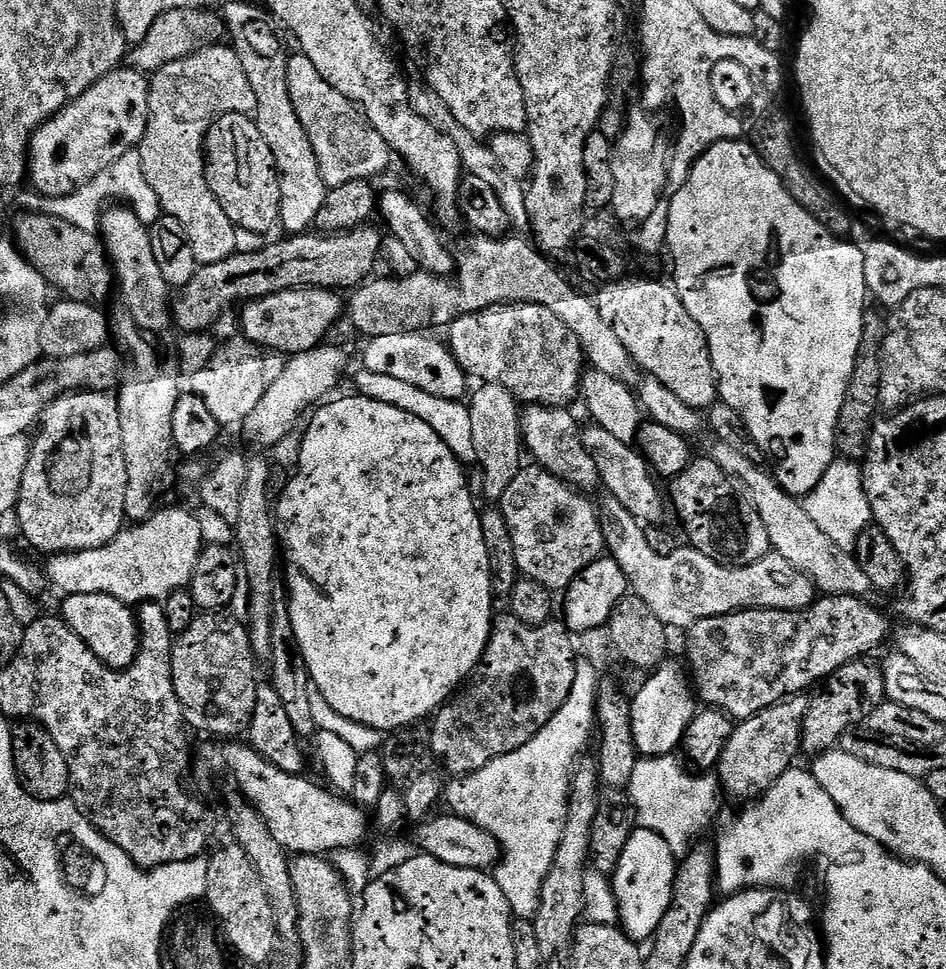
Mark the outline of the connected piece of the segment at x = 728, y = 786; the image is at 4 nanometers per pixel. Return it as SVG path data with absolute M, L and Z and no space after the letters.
M773 706L762 710L749 720L739 721L732 729L730 742L718 765L718 779L723 791L740 800L751 801L773 788L792 767L792 759L801 755L804 739L804 713L801 708Z

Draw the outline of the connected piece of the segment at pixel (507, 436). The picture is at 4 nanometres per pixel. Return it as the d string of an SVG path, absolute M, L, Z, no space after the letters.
M497 384L479 385L476 393L471 393L467 401L470 414L471 433L474 434L474 450L476 451L475 463L484 471L484 492L489 496L489 501L499 502L506 494L506 486L514 482L514 478L520 473L522 461L522 437L520 434L521 405L516 395Z

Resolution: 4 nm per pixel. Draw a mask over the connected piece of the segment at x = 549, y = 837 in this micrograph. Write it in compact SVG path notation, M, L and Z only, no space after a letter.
M584 658L577 659L576 673L574 674L574 686L570 686L570 694L566 698L566 702L554 714L554 718L550 718L550 722L546 722L546 726L540 729L538 734L534 734L534 738L530 738L530 742L526 742L520 748L516 748L510 754L502 754L498 758L494 758L486 766L482 766L482 770L470 772L461 775L453 784L449 783L446 788L446 804L448 804L455 815L461 816L464 820L477 824L480 828L486 829L497 842L500 843L500 851L502 853L499 864L494 869L494 879L496 884L502 890L502 894L506 894L506 902L512 908L513 917L521 920L532 920L535 917L538 906L540 905L540 891L542 890L542 882L546 882L546 874L550 874L550 866L554 862L554 854L558 850L558 842L562 838L562 830L566 826L566 818L568 817L568 794L572 786L572 773L581 759L584 747L588 744L588 731L597 727L596 722L596 693L598 691L598 679L596 680L596 668L590 661Z

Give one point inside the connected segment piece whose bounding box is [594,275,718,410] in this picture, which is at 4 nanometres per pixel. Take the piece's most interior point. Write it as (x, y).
(651, 321)

